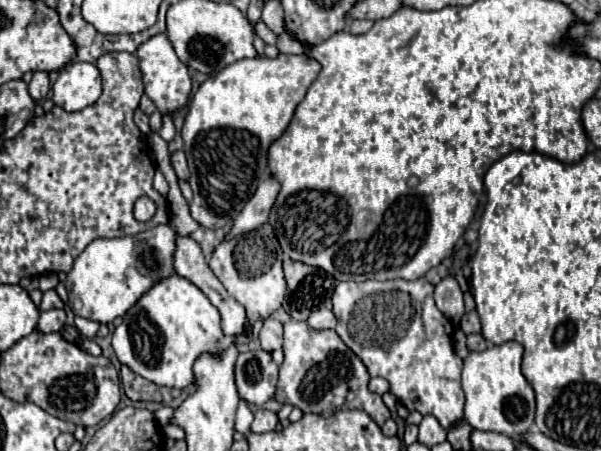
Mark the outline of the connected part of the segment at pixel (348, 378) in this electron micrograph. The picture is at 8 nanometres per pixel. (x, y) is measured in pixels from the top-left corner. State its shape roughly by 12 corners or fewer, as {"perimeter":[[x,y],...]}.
{"perimeter":[[284,323],[274,399],[390,419],[334,329]]}

